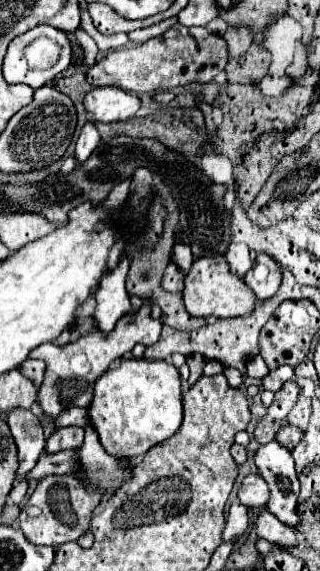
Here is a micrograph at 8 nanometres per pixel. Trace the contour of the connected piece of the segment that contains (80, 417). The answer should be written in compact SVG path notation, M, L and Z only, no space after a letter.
M72 407L64 413L60 413L54 421L56 429L62 429L66 425L80 425L80 427L86 427L88 425L88 415L86 415L86 409L78 409L78 407Z

